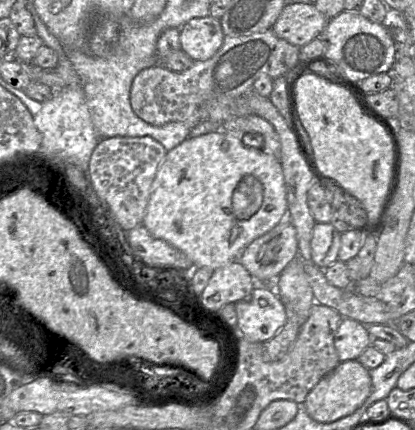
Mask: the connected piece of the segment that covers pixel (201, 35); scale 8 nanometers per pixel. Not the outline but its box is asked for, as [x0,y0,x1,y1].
[180,16,224,61]

